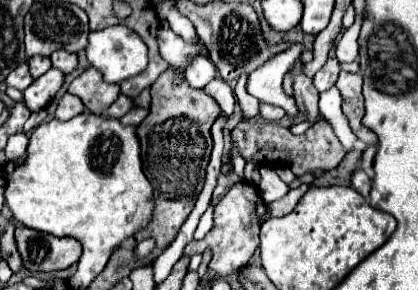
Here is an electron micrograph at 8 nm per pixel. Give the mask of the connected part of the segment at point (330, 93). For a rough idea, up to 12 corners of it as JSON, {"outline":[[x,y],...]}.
{"outline":[[335,86],[321,92],[319,110],[347,150],[357,140]]}

